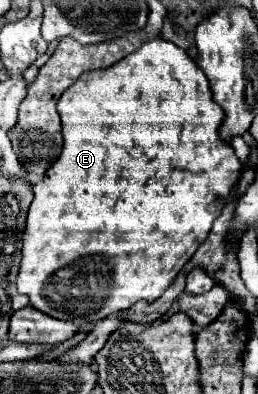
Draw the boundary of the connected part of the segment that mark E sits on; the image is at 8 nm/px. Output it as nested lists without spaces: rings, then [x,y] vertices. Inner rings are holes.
[[[156,36],[150,42],[144,42],[136,52],[128,54],[124,60],[120,60],[110,68],[84,72],[58,98],[56,108],[62,118],[64,148],[60,158],[52,164],[52,168],[48,168],[44,180],[34,186],[34,200],[28,210],[28,220],[26,220],[24,238],[22,238],[24,246],[22,246],[22,262],[20,262],[16,286],[20,294],[26,294],[30,298],[30,304],[36,310],[48,316],[54,316],[58,320],[84,324],[84,322],[96,322],[106,318],[108,314],[126,310],[138,300],[154,302],[156,298],[162,296],[162,292],[174,282],[182,266],[192,258],[198,246],[206,240],[214,220],[220,216],[232,188],[240,178],[242,162],[234,154],[234,148],[220,138],[220,124],[224,120],[224,112],[212,100],[212,90],[202,68],[198,68],[196,60],[190,58],[186,50],[178,48],[174,42],[164,40],[162,36]]]

